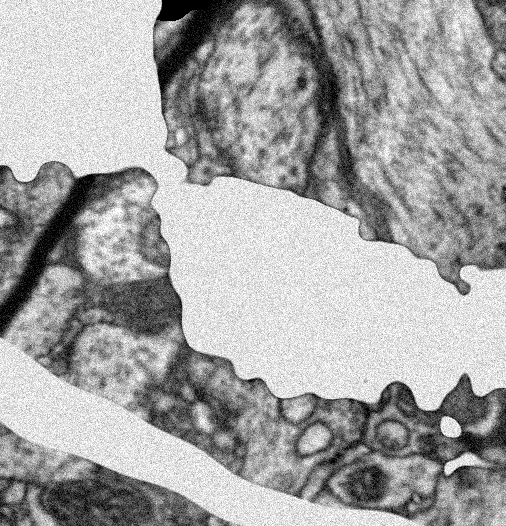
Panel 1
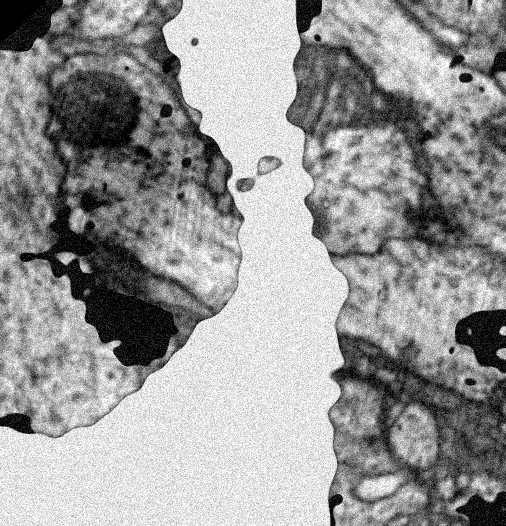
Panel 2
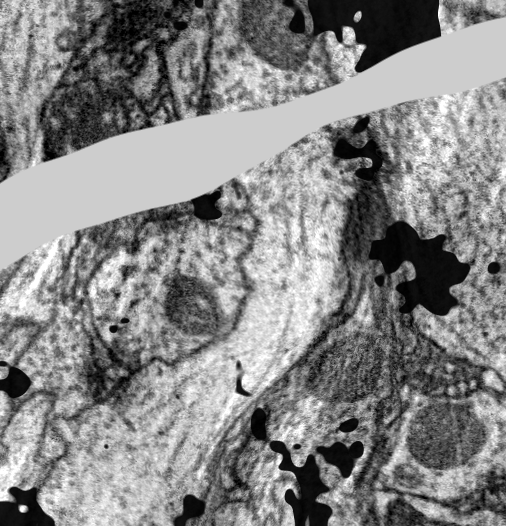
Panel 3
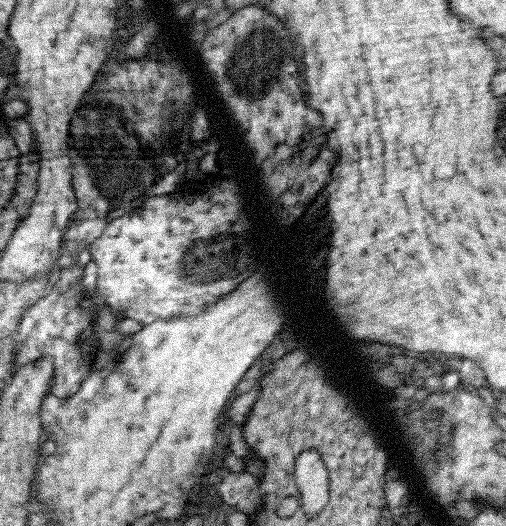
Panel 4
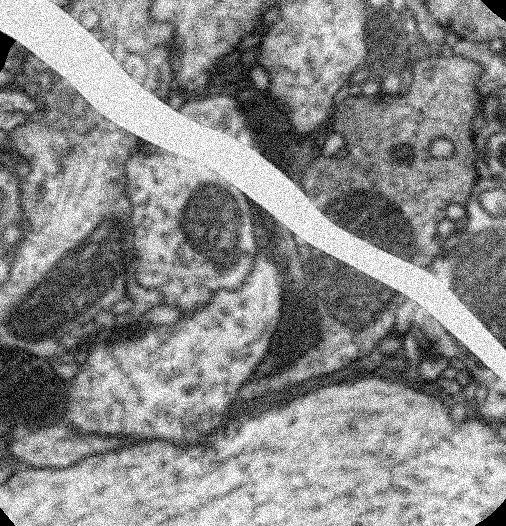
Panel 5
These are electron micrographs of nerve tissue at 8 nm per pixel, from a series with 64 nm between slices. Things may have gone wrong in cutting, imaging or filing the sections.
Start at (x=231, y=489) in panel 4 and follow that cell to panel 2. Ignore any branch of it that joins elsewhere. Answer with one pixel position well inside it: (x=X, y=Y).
(x=412, y=433)

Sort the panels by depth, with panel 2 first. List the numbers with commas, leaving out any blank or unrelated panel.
2, 3, 4, 5, 1

